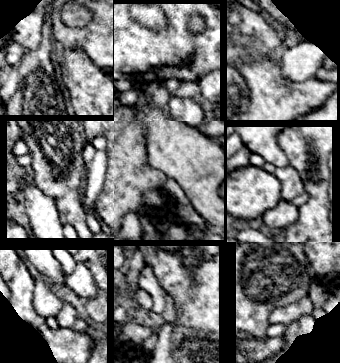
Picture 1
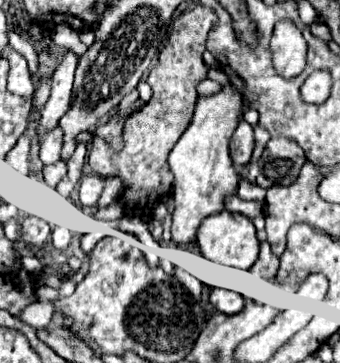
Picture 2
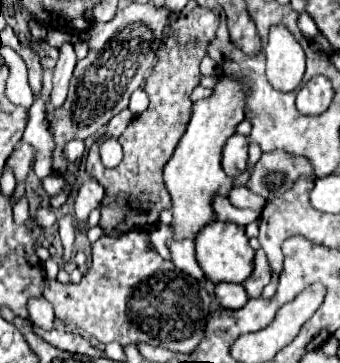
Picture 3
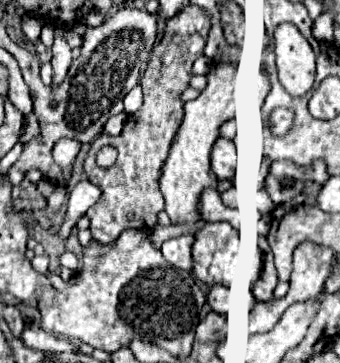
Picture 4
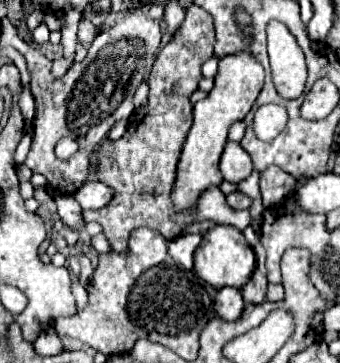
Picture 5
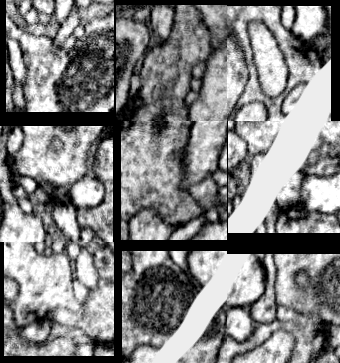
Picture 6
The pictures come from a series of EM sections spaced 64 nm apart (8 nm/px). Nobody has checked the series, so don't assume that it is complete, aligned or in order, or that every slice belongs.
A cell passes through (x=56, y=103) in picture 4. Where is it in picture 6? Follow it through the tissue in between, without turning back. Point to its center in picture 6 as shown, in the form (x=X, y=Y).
(x=75, y=89)

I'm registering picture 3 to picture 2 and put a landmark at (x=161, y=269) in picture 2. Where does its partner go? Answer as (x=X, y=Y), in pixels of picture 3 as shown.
(x=163, y=264)

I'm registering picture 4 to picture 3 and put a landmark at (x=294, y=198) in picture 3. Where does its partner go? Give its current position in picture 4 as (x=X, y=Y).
(x=306, y=198)

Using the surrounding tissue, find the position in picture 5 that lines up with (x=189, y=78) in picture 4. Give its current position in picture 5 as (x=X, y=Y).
(x=197, y=78)

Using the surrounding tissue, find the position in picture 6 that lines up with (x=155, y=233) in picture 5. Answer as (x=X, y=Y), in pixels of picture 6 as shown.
(x=151, y=224)

